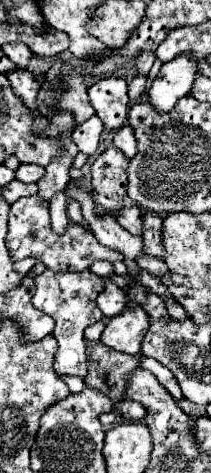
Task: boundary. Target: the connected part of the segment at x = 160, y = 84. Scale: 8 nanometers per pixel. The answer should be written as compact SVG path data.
M175 57L159 69L157 79L151 83L147 101L157 113L169 113L181 97L187 97L195 81L189 57Z

